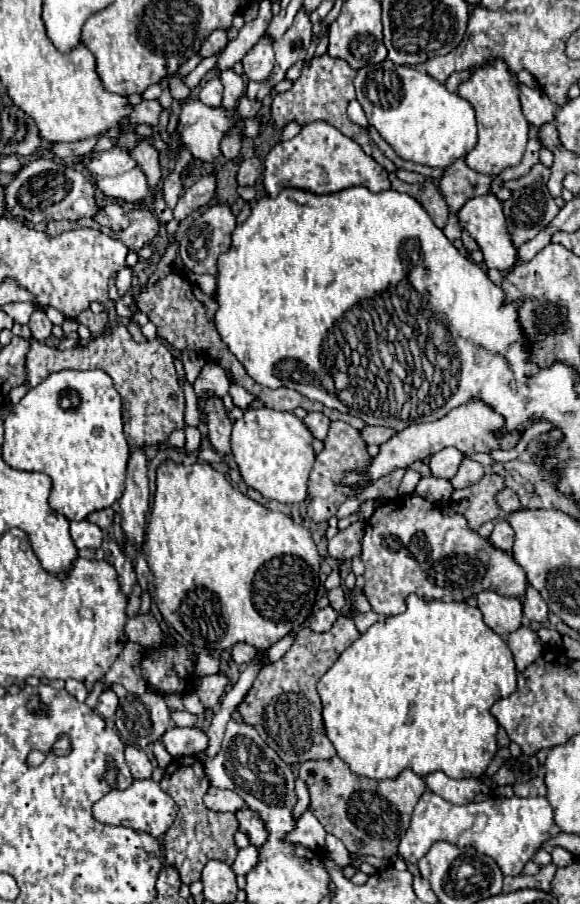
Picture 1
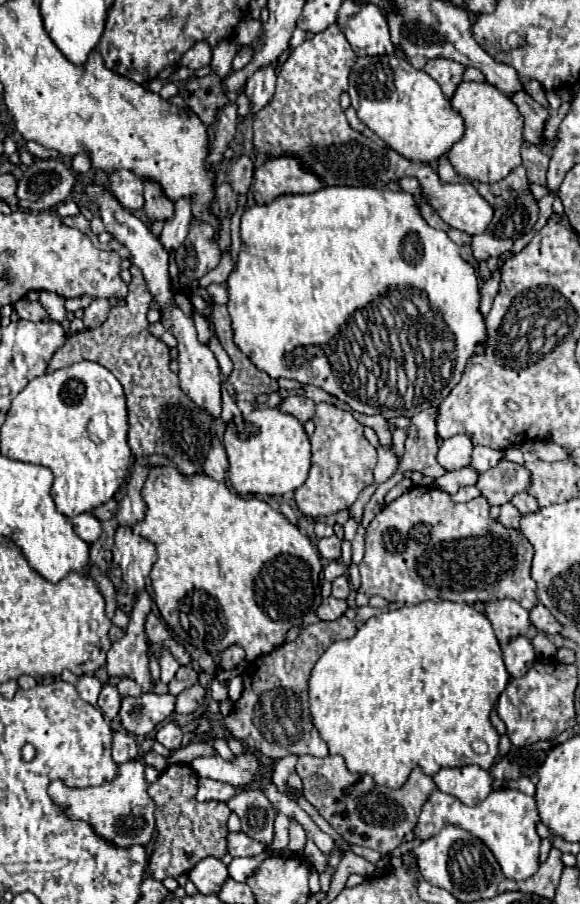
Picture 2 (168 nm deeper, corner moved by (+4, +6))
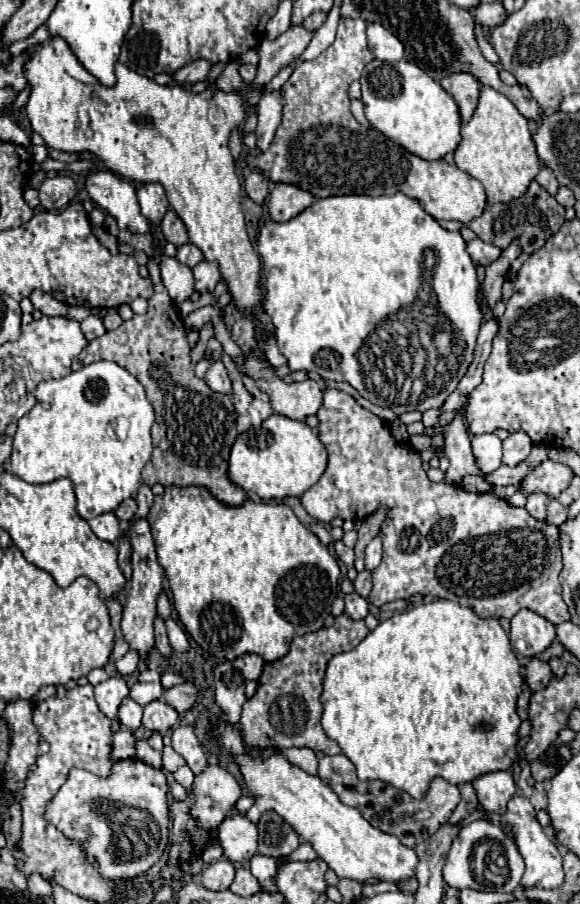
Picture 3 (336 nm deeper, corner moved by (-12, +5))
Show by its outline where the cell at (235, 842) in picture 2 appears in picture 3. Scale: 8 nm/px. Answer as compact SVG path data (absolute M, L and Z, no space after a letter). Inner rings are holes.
M242 813L226 817L218 829L218 843L224 849L224 857L232 863L248 863L258 849L256 825Z

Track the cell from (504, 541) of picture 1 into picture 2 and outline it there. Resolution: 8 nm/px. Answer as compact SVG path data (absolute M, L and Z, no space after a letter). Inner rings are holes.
M504 504L500 506L500 516L498 516L498 522L506 528L518 528L518 522L520 522L520 512L512 506L512 504Z

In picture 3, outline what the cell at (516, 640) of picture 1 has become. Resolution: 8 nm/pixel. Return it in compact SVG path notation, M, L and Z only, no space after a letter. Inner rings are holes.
M530 659L530 663L526 665L526 681L530 691L540 691L544 689L552 679L552 671L548 667L548 663L538 661L538 659Z

